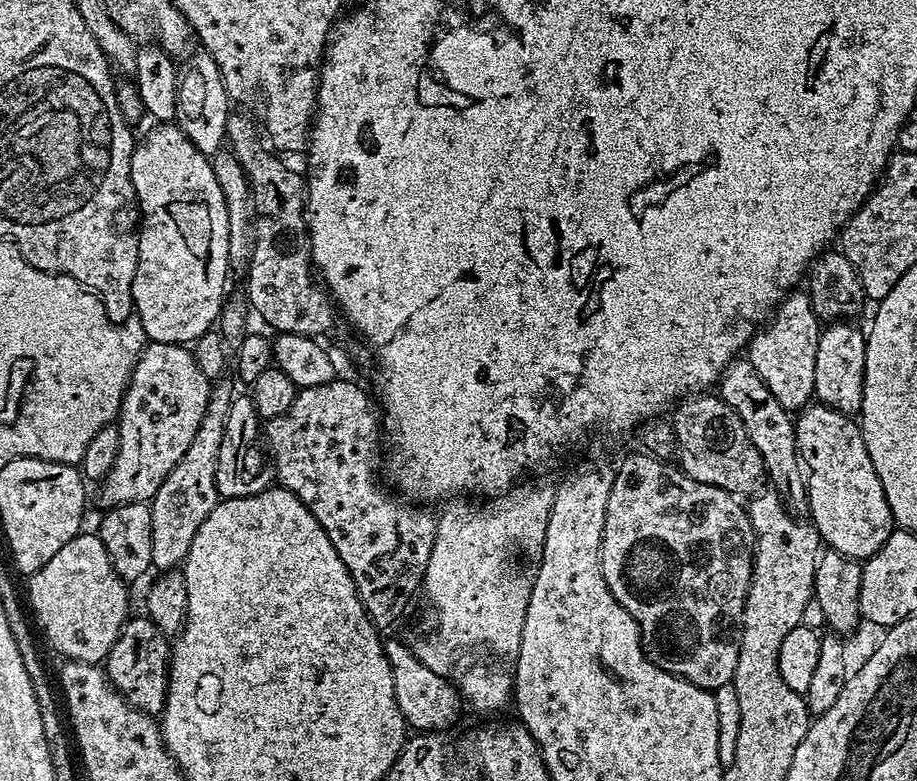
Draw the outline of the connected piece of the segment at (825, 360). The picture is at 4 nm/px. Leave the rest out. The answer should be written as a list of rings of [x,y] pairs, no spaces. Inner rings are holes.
[[[832,322],[820,333],[818,359],[814,361],[815,399],[839,412],[859,413],[864,393],[866,374],[866,346],[863,331],[859,332],[852,322]]]

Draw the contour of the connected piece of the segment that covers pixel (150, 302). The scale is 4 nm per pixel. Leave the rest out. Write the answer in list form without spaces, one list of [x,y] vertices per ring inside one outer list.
[[[175,122],[157,123],[145,134],[139,137],[138,143],[132,150],[132,185],[136,191],[136,202],[138,205],[138,231],[140,241],[140,261],[134,274],[134,286],[132,287],[132,307],[135,319],[140,321],[145,337],[154,344],[183,344],[191,345],[199,336],[206,334],[220,319],[220,308],[226,299],[224,283],[228,280],[228,215],[226,214],[226,198],[222,198],[222,186],[218,186],[218,178],[214,178],[212,161],[204,153],[186,138],[186,134]]]

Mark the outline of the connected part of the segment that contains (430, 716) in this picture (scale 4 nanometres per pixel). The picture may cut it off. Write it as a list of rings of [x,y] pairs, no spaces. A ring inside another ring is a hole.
[[[384,640],[384,653],[390,662],[390,670],[394,678],[394,698],[398,698],[398,710],[402,710],[402,718],[409,729],[415,730],[420,734],[440,734],[443,728],[448,728],[460,716],[462,709],[462,697],[458,691],[457,685],[450,682],[447,675],[440,675],[424,666],[415,656],[413,649],[407,644],[404,645],[400,640]]]

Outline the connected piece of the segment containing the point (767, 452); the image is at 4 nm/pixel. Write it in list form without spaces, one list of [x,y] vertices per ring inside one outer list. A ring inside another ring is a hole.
[[[737,358],[729,364],[718,381],[718,395],[726,402],[726,406],[736,411],[738,418],[742,418],[742,426],[746,426],[746,434],[750,434],[750,442],[754,442],[758,454],[762,454],[767,483],[780,495],[784,509],[793,514],[807,513],[808,487],[804,481],[804,470],[800,466],[800,455],[796,449],[796,425],[793,413],[786,411],[782,402],[778,402],[778,398],[774,398],[774,394],[766,390],[766,382],[758,378],[758,370],[754,370],[754,366],[744,358]]]

